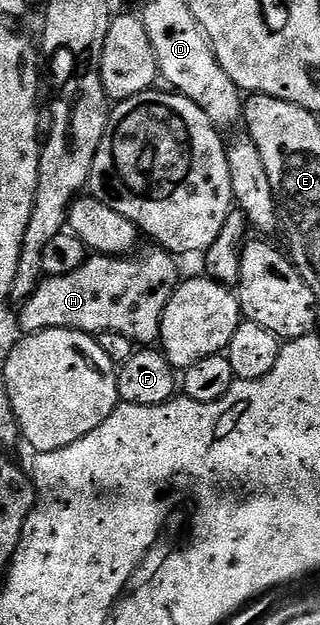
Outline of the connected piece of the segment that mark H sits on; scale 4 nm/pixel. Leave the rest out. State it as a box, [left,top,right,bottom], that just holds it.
[18,246,178,346]

